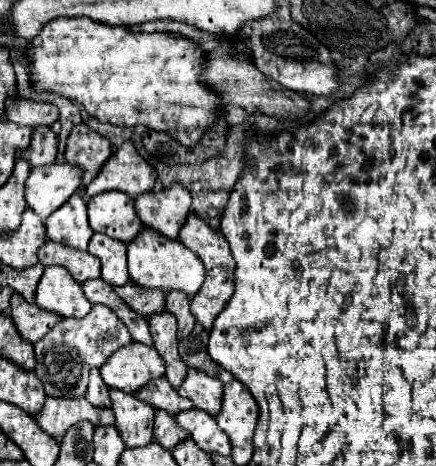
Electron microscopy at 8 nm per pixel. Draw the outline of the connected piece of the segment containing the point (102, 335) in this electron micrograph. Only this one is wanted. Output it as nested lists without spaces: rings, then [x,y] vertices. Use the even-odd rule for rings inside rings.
[[[93,306],[85,318],[61,318],[43,340],[35,342],[37,366],[35,374],[45,386],[45,392],[57,398],[81,398],[87,390],[87,380],[91,368],[101,368],[101,364],[121,346],[131,342],[131,334],[113,310],[107,306]]]

